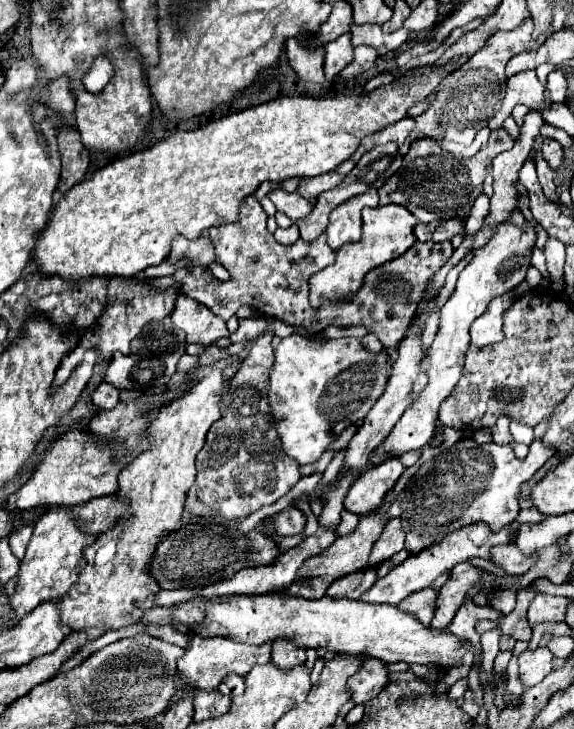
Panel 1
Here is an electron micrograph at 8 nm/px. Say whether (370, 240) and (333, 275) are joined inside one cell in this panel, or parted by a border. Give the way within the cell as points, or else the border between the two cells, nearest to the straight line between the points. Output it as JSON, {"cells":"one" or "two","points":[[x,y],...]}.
{"cells":"one","points":[[349,267]]}

